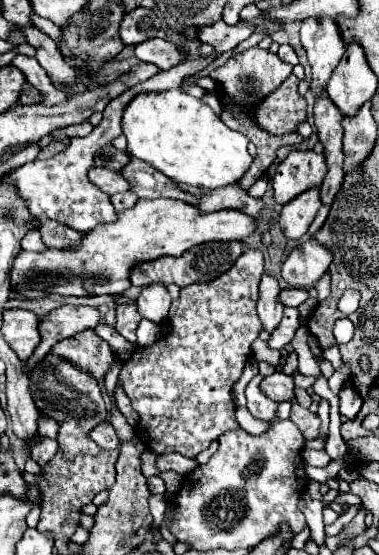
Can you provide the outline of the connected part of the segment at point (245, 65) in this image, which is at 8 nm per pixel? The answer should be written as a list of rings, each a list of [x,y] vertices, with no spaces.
[[[251,47],[243,53],[237,53],[233,57],[229,57],[221,67],[215,67],[209,71],[209,77],[217,83],[217,89],[221,89],[223,99],[221,99],[221,121],[225,125],[229,125],[233,131],[241,131],[255,147],[257,147],[257,157],[253,159],[249,171],[245,173],[245,179],[239,179],[237,185],[241,189],[249,189],[259,177],[263,177],[269,169],[269,165],[275,161],[275,153],[279,147],[283,145],[299,145],[303,141],[303,137],[299,133],[291,133],[291,135],[269,135],[265,133],[265,129],[257,127],[257,121],[253,119],[253,111],[257,107],[257,103],[261,103],[261,99],[265,99],[265,95],[273,93],[289,75],[291,69],[287,63],[283,63],[277,55],[263,51],[259,47]]]

